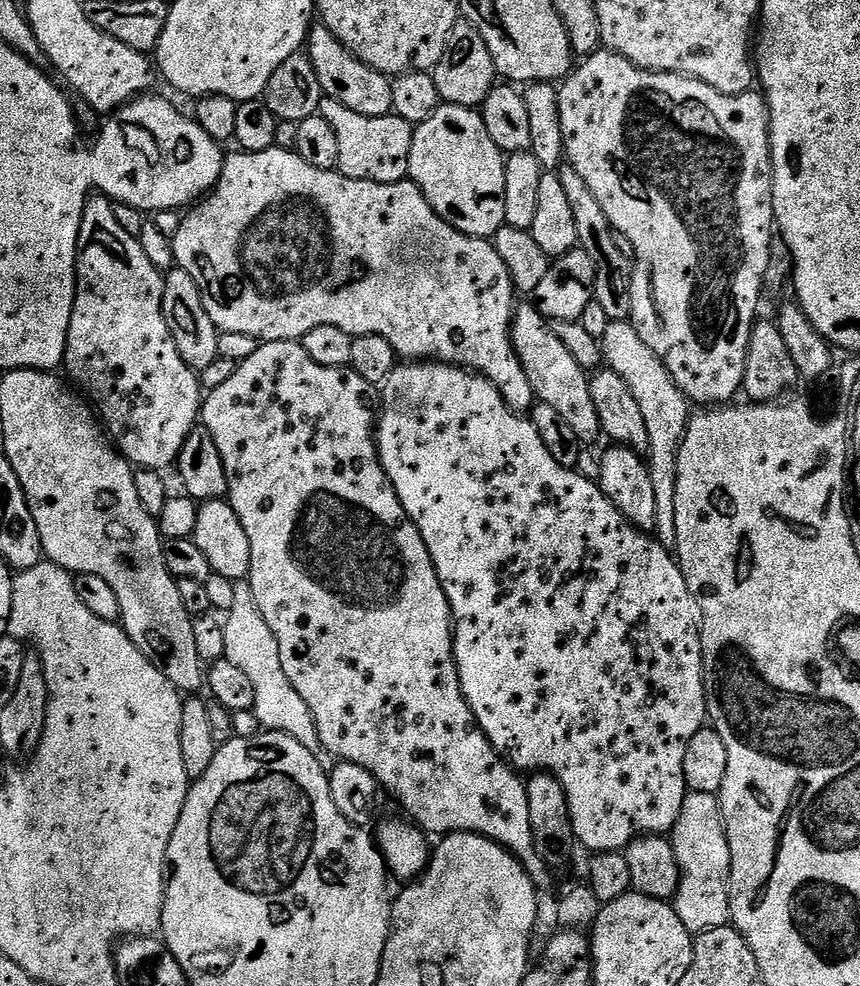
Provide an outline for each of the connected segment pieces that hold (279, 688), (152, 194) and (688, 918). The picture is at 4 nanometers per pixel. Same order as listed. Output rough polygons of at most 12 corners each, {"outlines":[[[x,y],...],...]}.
{"outlines":[[[247,580],[234,583],[225,654],[254,685],[261,729],[321,762],[310,706],[290,686],[278,638]],[[141,95],[107,117],[106,192],[145,214],[215,188],[226,152]],[[688,792],[670,833],[674,907],[693,934],[729,927],[720,797]]]}

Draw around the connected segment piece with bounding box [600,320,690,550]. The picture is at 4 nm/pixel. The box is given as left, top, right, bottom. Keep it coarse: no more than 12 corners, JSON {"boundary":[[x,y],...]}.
{"boundary":[[628,320],[604,364],[630,386],[649,435],[654,535],[675,549],[678,450],[690,401]]}

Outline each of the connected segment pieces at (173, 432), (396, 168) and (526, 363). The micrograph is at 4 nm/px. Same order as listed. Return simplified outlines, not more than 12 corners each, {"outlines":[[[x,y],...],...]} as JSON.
{"outlines":[[[88,197],[63,367],[120,455],[175,465],[201,419],[164,272]],[[329,96],[318,114],[338,134],[343,176],[408,176],[413,124],[366,118]],[[531,303],[512,345],[537,401],[554,406],[581,445],[601,439],[589,373]]]}

